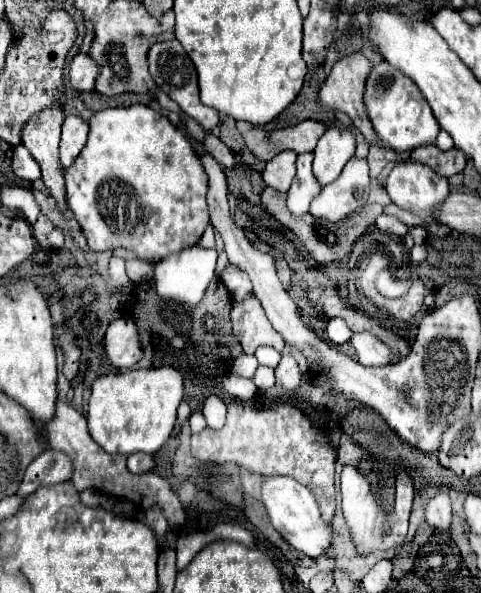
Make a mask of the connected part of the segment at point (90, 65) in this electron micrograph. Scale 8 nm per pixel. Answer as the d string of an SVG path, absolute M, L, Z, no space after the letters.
M80 53L70 61L70 85L78 91L94 91L98 71L100 67L86 53Z

